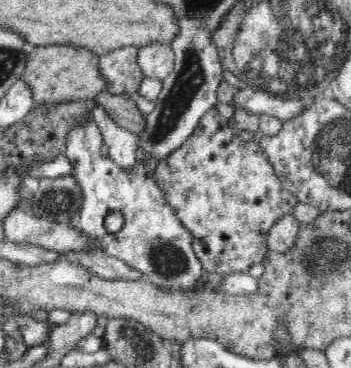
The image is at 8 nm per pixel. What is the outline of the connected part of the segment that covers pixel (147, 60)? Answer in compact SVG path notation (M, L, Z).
M157 42L138 48L138 65L144 78L163 80L172 70L175 61L170 44Z

